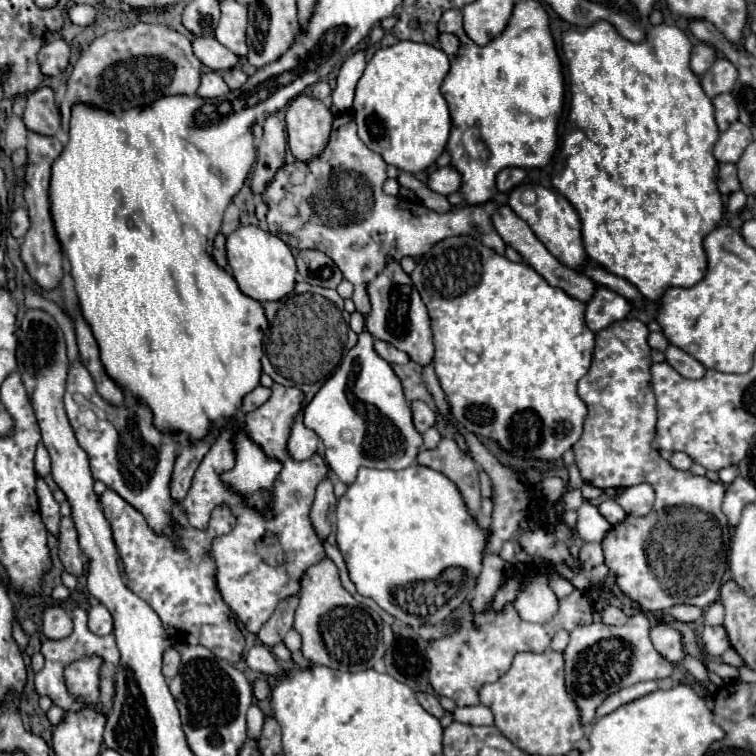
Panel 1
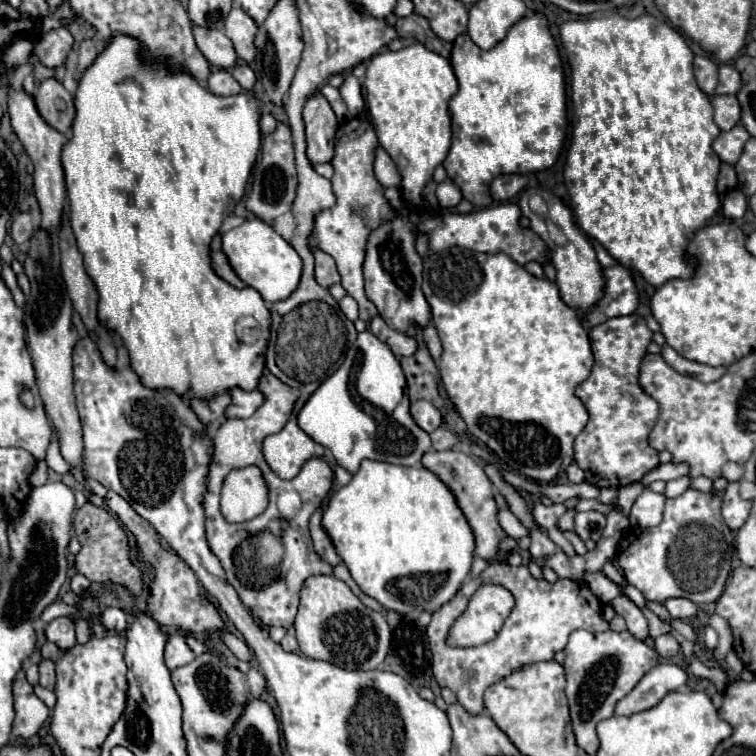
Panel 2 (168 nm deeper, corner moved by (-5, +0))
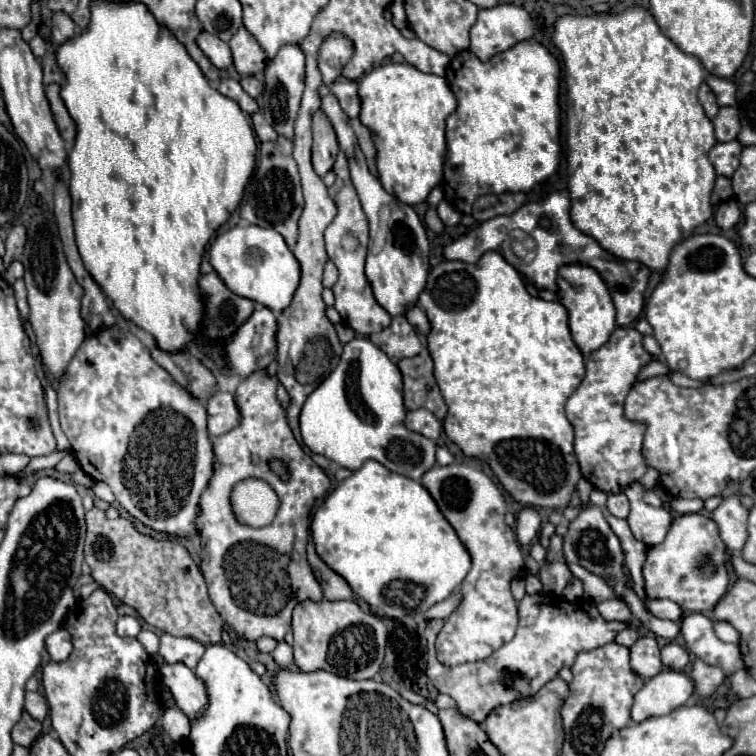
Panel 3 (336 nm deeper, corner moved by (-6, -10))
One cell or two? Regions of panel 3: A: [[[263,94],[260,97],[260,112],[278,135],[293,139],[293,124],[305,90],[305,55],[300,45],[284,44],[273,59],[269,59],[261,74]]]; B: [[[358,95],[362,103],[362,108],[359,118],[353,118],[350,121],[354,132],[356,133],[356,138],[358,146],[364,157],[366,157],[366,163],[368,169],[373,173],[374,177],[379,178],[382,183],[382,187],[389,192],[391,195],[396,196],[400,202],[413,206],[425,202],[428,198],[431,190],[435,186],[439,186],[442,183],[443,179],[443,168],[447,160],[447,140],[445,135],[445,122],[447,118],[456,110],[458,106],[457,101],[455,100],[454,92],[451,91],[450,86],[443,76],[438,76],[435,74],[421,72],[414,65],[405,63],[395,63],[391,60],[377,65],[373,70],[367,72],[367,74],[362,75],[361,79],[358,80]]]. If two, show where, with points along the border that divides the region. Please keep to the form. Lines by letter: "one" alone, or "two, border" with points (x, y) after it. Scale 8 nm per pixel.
A: one
B: two, border (358, 119), (367, 127), (371, 142), (375, 148), (375, 166), (378, 177)

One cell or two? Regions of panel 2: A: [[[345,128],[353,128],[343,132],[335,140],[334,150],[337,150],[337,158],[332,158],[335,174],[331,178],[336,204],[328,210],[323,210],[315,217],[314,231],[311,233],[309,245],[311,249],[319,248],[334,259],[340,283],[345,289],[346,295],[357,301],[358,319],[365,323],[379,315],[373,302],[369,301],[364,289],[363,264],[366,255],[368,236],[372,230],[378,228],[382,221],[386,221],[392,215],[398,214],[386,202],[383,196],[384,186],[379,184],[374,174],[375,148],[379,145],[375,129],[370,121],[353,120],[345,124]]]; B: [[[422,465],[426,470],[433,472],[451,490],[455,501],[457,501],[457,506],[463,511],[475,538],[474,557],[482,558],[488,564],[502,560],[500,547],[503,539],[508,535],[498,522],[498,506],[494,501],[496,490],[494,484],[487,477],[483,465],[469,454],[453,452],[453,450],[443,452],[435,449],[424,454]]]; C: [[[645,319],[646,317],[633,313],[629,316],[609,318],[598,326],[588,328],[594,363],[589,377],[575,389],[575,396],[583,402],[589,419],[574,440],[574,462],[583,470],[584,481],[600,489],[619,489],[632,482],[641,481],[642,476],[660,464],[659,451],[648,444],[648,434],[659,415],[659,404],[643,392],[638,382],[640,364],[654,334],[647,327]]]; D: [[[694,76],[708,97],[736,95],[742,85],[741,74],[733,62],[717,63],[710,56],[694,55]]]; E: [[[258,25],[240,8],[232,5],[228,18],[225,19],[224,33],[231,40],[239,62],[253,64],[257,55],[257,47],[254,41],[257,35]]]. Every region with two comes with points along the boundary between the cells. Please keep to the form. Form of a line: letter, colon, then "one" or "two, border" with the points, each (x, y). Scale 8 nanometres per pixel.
A: one
B: one
C: one
D: two, border (718, 63), (717, 84), (714, 94)
E: one

